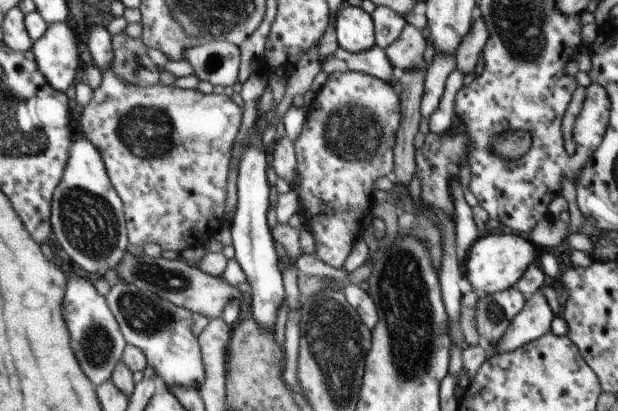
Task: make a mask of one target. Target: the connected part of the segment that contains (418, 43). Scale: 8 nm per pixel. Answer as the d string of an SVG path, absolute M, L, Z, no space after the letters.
M406 23L399 39L386 47L385 53L391 65L398 71L426 71L430 66L424 58L427 41L421 31Z

